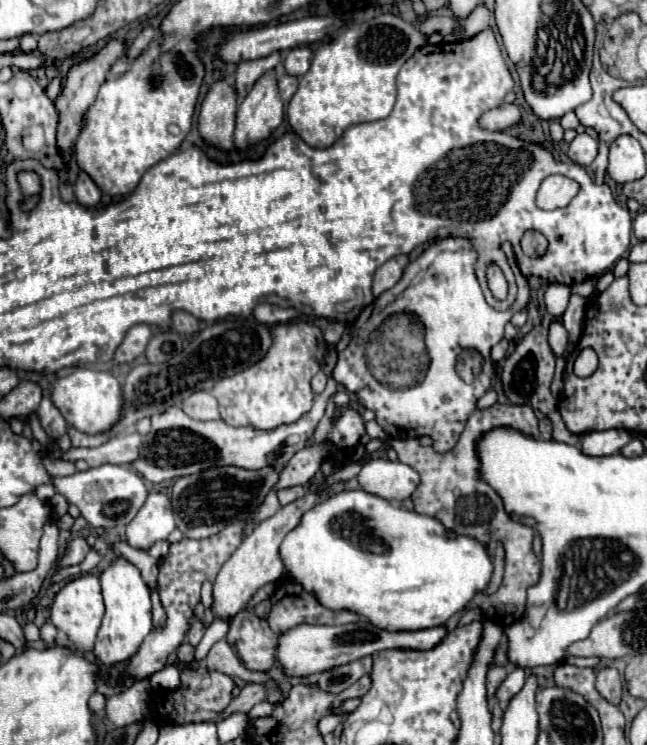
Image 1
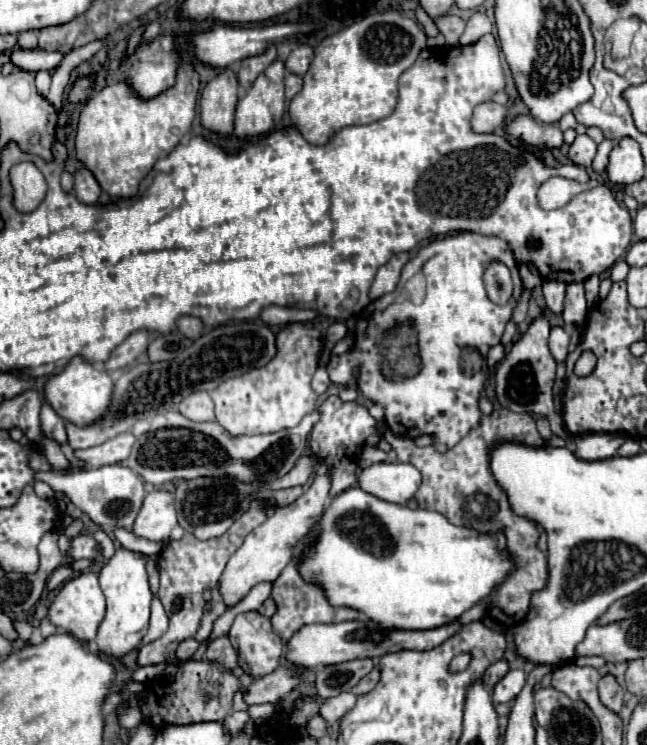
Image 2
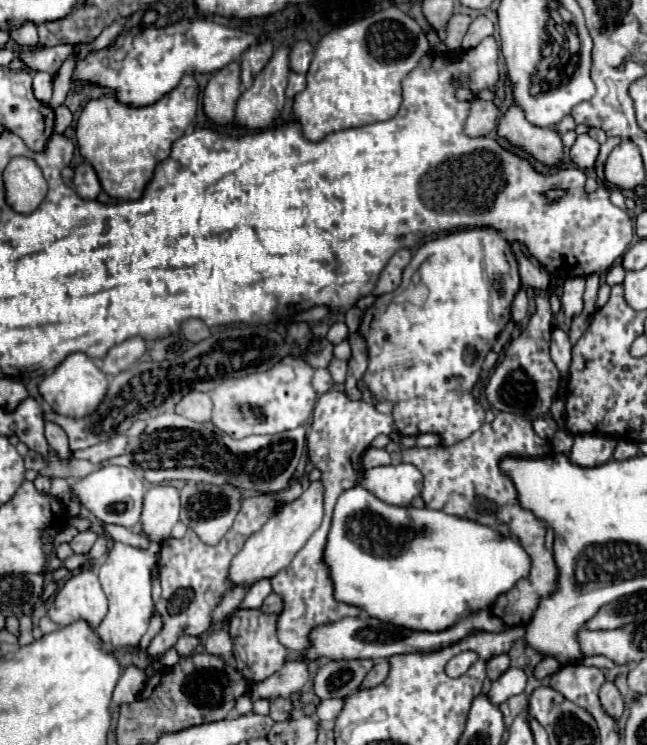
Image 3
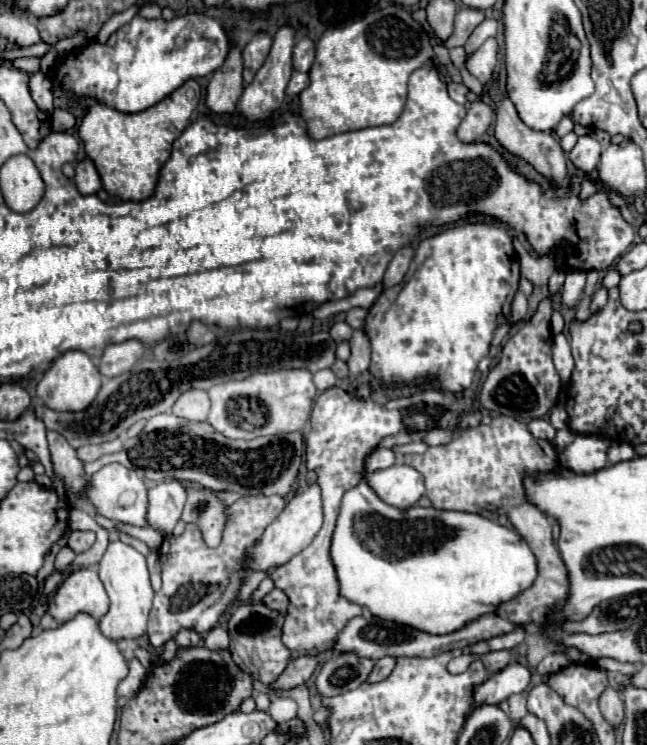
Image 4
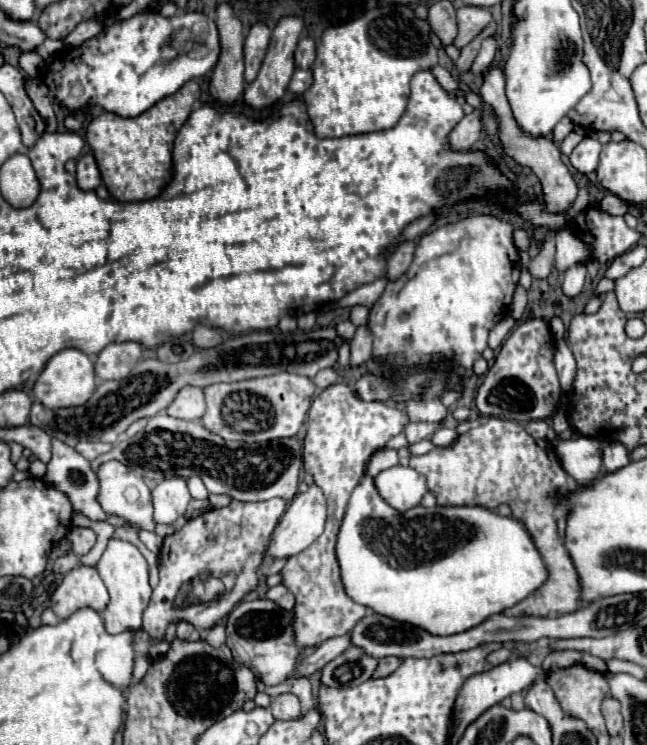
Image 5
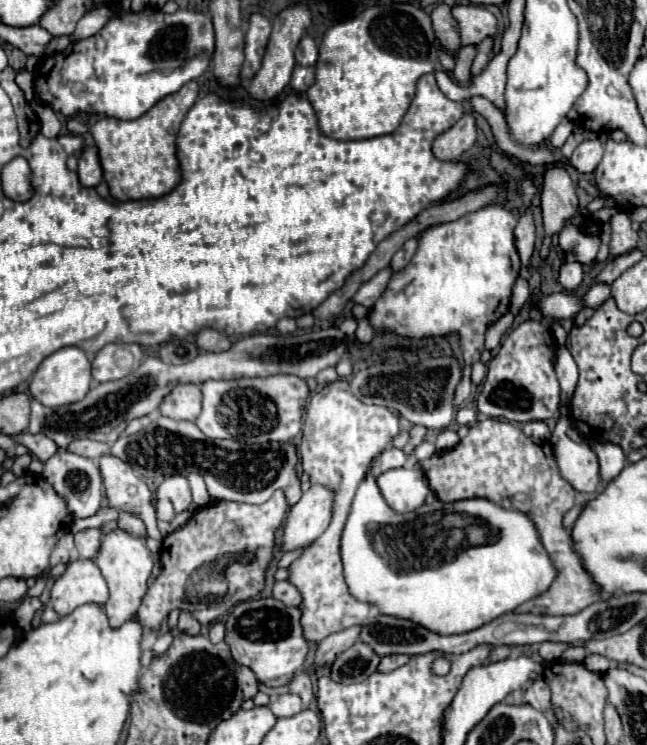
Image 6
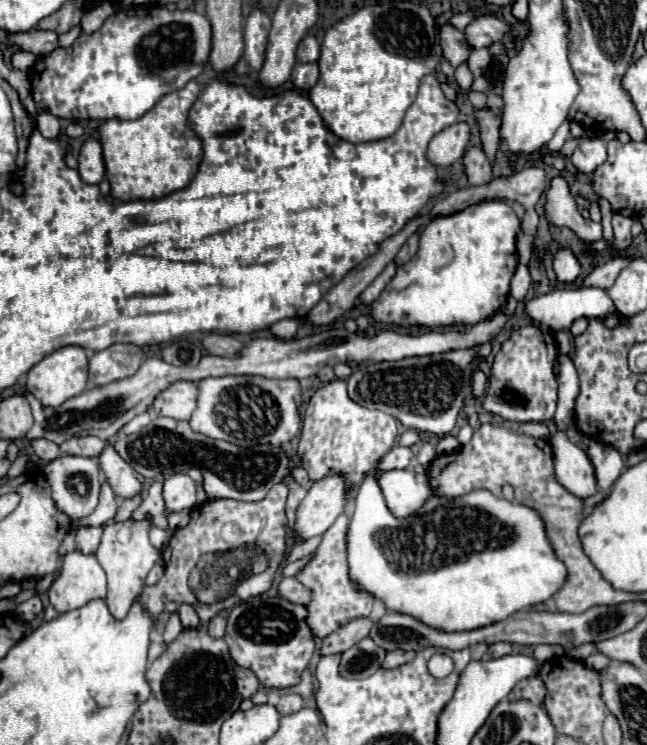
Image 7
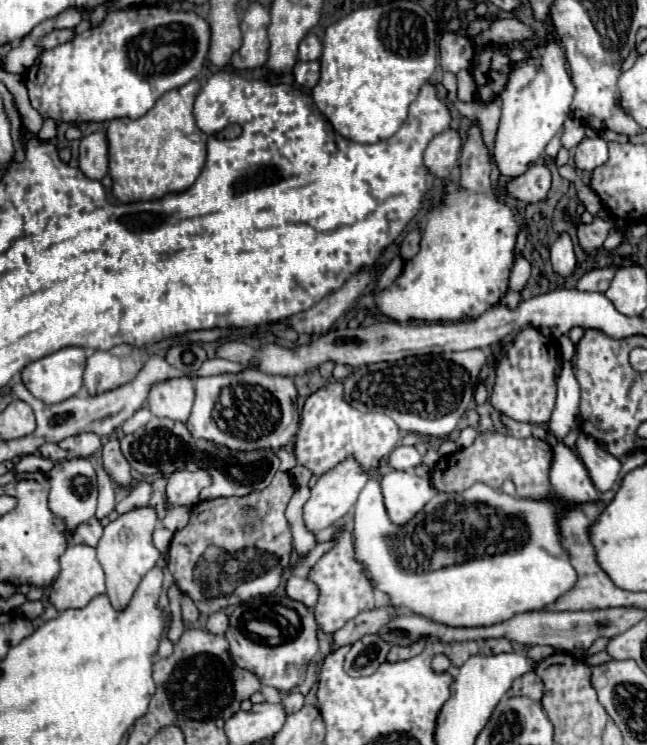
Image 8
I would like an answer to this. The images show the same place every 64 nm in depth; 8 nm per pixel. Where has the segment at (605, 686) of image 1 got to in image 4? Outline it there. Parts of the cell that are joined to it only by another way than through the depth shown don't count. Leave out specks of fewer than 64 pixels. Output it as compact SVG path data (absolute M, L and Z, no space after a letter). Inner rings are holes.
M606 688L600 696L600 712L602 716L608 720L608 724L612 728L620 726L622 718L624 718L624 702L620 698L620 694L614 688Z

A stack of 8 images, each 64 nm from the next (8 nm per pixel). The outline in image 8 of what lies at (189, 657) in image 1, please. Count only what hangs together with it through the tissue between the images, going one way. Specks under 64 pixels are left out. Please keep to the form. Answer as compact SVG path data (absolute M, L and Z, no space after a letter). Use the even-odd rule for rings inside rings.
M182 594L182 618L184 622L196 622L200 616L194 600L188 594Z

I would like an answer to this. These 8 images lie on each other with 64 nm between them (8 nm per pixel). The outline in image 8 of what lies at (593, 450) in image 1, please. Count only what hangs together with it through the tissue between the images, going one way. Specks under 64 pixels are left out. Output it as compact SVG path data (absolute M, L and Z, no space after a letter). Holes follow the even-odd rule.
M556 444L554 448L554 460L552 460L552 468L550 468L550 496L546 498L518 498L518 496L508 496L502 490L494 490L488 484L474 484L464 492L438 492L408 524L404 526L394 526L388 516L386 516L386 508L382 502L382 490L376 478L368 480L368 484L364 486L364 490L360 492L360 498L356 502L354 508L354 548L356 548L356 558L364 564L368 564L368 576L376 582L376 586L386 592L390 596L390 602L398 608L408 608L416 614L422 614L430 620L448 624L448 626L492 626L504 620L510 620L514 614L522 614L522 612L532 612L532 610L544 610L546 606L554 604L560 596L564 596L564 592L572 590L576 584L576 570L572 568L568 554L564 552L562 546L562 536L560 536L560 516L564 512L568 512L570 508L578 506L578 504L586 504L586 502L596 502L600 498L598 490L592 486L588 472L584 468L584 464L580 462L580 458L576 456L576 452L564 444Z

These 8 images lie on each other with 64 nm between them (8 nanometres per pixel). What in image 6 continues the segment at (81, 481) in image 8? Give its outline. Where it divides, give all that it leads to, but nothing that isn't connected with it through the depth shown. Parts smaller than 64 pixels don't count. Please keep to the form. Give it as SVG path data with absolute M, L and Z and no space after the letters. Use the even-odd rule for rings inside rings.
M60 448L44 464L42 476L52 484L56 494L66 500L68 510L70 510L72 516L86 518L86 516L92 516L100 508L102 492L104 492L104 482L102 482L102 476L100 476L100 468L90 458L84 458L84 456L78 456L78 454L72 454L72 452L66 452L66 450Z

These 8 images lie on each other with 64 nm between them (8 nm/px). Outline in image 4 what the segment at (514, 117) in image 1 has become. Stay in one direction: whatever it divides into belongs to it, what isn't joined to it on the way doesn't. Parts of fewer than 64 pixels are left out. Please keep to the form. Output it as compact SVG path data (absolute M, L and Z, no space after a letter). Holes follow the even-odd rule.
M474 102L466 114L466 118L462 120L462 124L456 130L456 136L470 144L470 142L478 142L480 136L488 130L488 126L492 124L492 108L486 102Z

